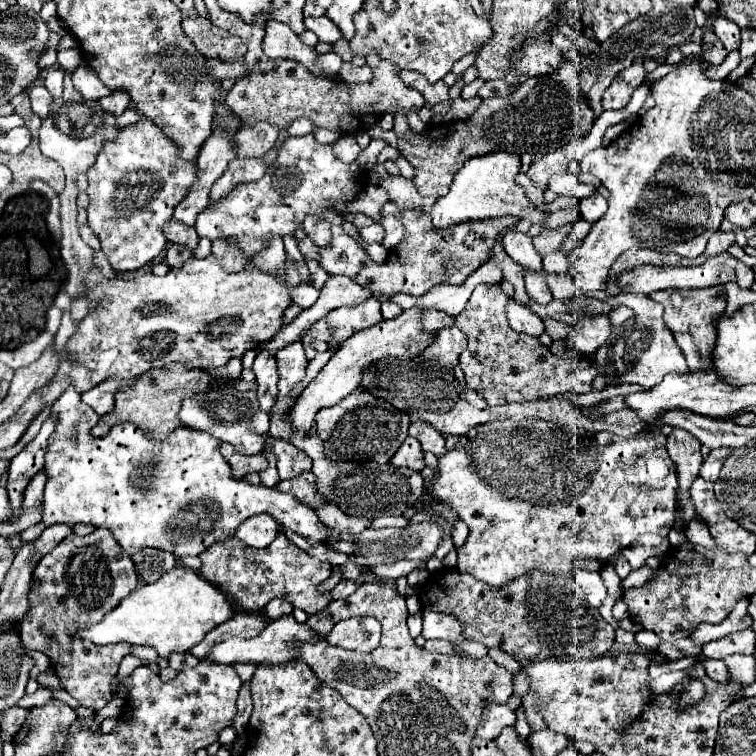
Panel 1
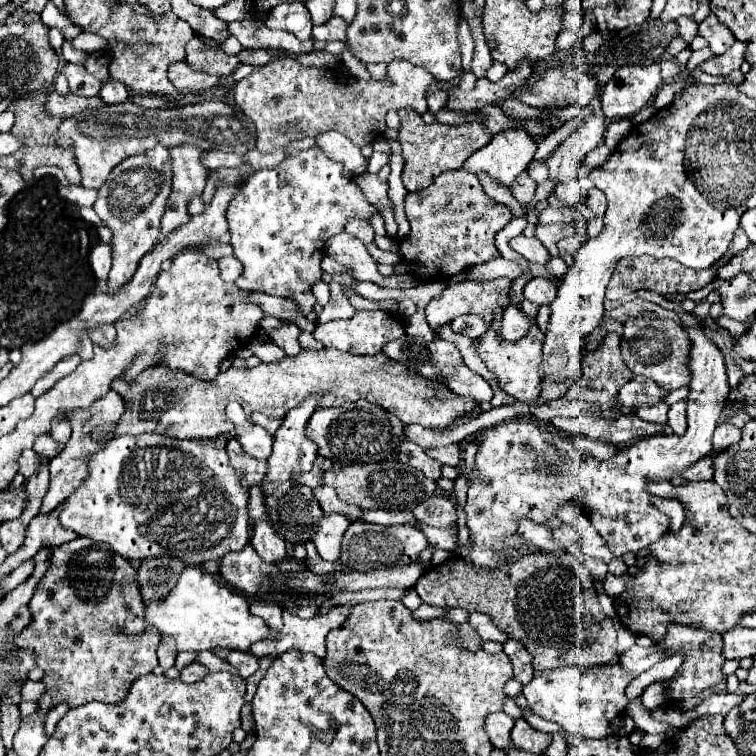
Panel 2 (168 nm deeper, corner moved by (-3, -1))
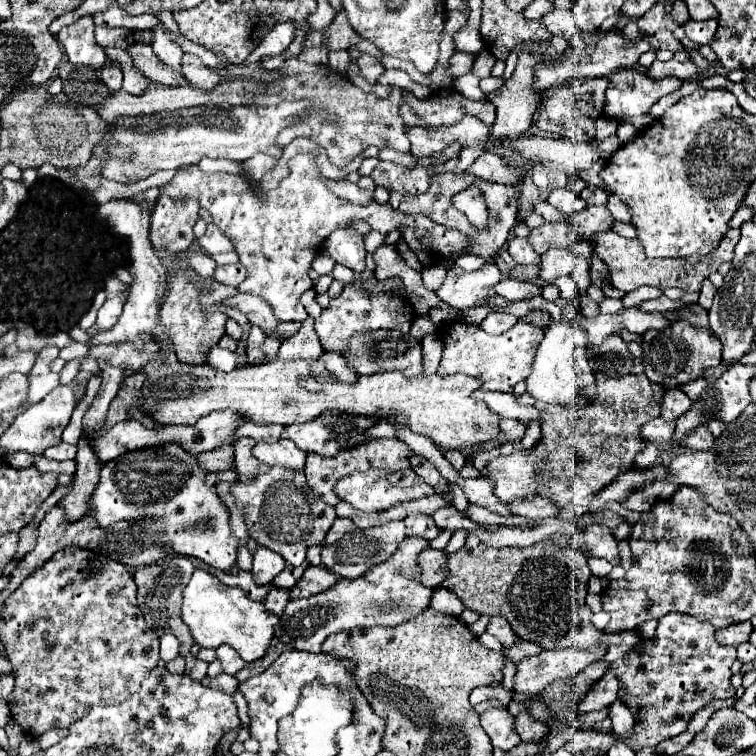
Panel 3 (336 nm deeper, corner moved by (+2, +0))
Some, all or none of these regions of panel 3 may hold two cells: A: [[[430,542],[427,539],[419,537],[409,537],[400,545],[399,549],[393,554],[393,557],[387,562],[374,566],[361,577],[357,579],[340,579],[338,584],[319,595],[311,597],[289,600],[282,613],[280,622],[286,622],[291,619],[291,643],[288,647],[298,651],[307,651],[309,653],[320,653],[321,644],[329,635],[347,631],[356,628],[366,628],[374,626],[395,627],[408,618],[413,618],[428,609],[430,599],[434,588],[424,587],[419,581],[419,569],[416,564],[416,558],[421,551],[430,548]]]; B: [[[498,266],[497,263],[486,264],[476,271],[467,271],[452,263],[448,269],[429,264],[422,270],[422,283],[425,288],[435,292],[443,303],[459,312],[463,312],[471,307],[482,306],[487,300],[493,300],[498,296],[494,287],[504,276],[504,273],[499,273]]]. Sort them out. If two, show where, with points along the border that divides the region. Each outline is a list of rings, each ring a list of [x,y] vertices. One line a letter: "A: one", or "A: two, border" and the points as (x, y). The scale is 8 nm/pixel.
A: one
B: two, border (446, 269), (443, 281), (433, 291)

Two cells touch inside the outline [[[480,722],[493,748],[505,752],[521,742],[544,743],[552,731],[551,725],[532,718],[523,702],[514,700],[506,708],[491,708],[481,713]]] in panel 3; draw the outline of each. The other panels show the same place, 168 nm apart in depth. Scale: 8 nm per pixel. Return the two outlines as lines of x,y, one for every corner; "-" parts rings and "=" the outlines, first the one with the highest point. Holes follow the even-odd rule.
512,700
506,708
514,717
514,729
518,732
521,742
537,744
546,742
546,737
552,731
551,725
532,718
523,702
=
491,708
480,714
481,727
489,736
493,748
510,751
521,743
514,729
514,717
507,708

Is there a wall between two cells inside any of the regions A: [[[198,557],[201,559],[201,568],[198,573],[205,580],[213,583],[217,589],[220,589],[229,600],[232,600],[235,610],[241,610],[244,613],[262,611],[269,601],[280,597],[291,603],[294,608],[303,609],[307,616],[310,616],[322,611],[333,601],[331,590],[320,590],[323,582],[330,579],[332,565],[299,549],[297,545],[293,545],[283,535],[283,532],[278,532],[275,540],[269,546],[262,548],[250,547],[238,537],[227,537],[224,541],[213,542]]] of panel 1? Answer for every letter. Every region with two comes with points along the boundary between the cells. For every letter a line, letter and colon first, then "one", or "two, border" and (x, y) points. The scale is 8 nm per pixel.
A: one

